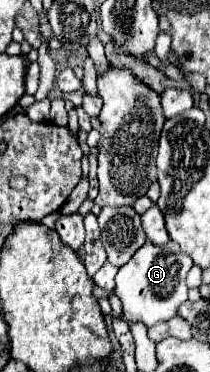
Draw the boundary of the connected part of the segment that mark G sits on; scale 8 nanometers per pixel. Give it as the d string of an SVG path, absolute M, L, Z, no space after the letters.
M146 242L116 274L116 288L114 294L122 302L122 316L128 324L142 322L146 328L152 328L158 322L166 322L178 314L180 304L188 300L188 286L186 274L194 266L192 258L180 252L178 244L164 244L154 246Z

